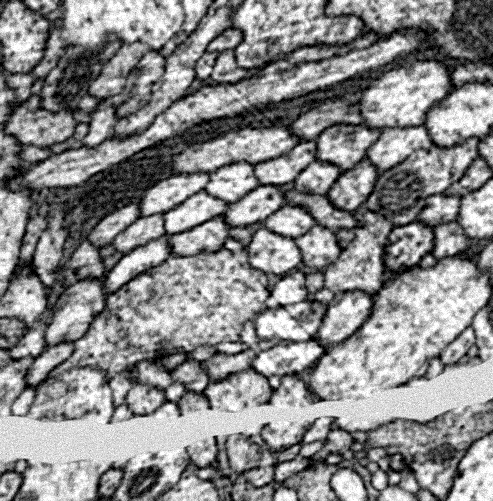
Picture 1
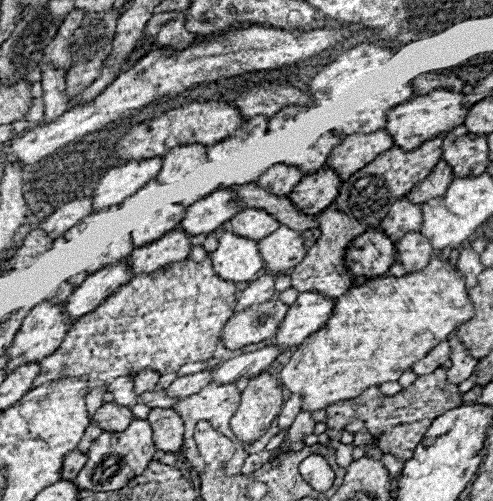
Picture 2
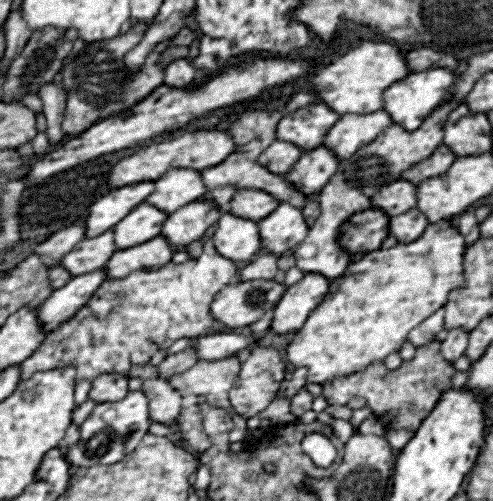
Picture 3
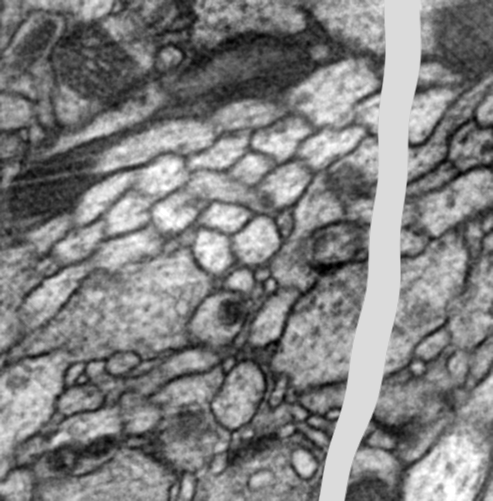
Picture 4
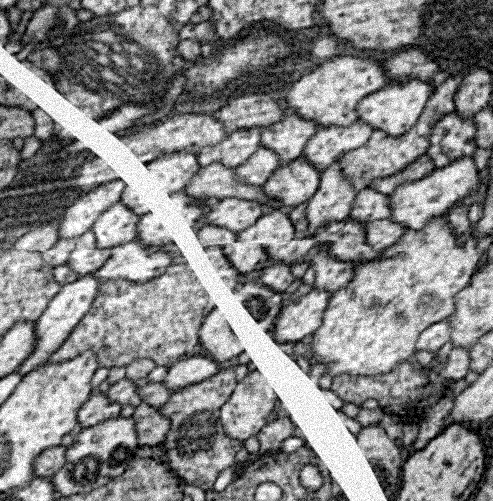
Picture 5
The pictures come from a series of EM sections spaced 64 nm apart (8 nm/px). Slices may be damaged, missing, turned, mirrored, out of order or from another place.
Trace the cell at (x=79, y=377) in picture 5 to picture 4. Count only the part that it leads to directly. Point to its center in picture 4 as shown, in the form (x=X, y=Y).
(x=8, y=415)

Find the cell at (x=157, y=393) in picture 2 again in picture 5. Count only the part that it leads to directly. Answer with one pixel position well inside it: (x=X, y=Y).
(x=126, y=391)

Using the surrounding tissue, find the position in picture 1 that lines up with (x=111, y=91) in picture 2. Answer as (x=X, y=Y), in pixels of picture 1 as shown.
(x=160, y=118)

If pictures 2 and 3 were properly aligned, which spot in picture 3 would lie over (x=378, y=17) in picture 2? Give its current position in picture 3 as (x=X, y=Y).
(x=391, y=14)

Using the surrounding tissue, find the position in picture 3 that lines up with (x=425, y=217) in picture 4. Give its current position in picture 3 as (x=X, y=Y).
(x=421, y=203)

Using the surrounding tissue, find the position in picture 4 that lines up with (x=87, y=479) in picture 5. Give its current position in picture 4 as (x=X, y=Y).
(x=61, y=471)

